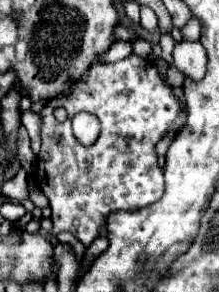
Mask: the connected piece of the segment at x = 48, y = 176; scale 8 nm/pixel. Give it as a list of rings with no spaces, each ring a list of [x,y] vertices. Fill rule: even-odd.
[[[135,53],[117,63],[107,65],[93,63],[89,71],[85,71],[83,77],[71,85],[71,91],[67,95],[59,95],[47,101],[47,105],[39,113],[43,117],[43,131],[41,131],[41,151],[37,155],[37,183],[47,195],[51,205],[51,221],[53,221],[51,233],[57,235],[59,231],[69,231],[85,247],[89,247],[99,237],[101,227],[107,225],[111,213],[135,211],[155,203],[163,195],[163,169],[157,163],[157,153],[153,147],[159,139],[165,137],[169,125],[181,113],[183,113],[181,91],[167,85],[163,77],[159,77],[157,67]],[[55,107],[67,109],[67,119],[63,123],[55,121],[53,117]],[[79,111],[95,115],[101,125],[99,139],[89,147],[81,145],[71,131],[71,119]]]

